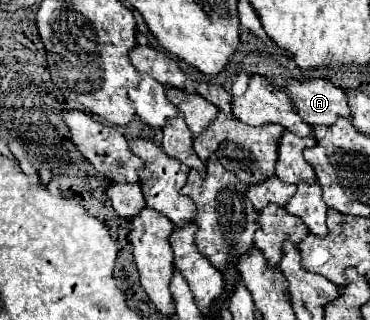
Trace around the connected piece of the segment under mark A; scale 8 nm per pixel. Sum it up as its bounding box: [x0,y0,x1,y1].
[287,79,351,127]

